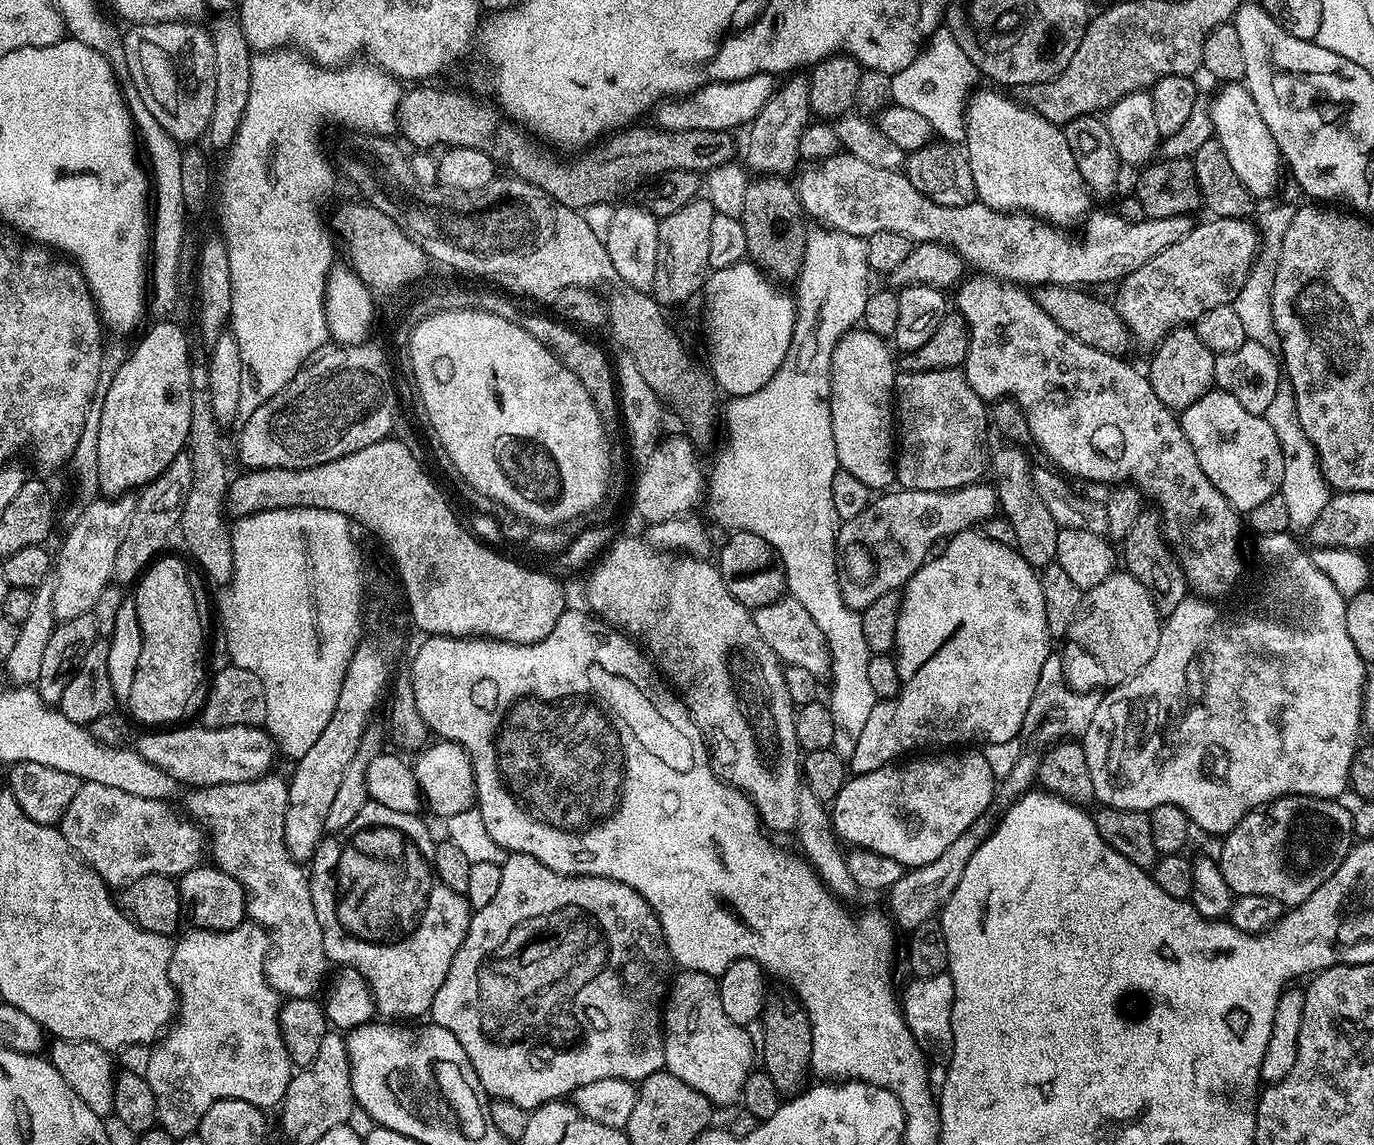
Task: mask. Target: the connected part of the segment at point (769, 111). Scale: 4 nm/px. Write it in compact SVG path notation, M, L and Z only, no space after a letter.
M796 74L785 80L788 81L785 84L783 81L777 87L770 102L766 102L766 106L758 110L752 123L747 125L748 145L744 148L743 163L749 173L784 178L789 175L787 172L797 171L796 164L798 165L800 160L800 139L810 123L812 112L810 90L808 81L803 75Z

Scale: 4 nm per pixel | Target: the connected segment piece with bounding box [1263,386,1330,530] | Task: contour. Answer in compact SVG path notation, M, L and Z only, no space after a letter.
M1277 387L1274 398L1264 411L1263 417L1274 429L1274 434L1278 437L1278 446L1282 446L1284 469L1278 495L1286 498L1292 528L1307 530L1312 527L1312 521L1316 519L1319 512L1328 505L1330 489L1320 469L1320 462L1316 458L1316 448L1310 442L1310 438L1306 438L1306 430L1302 430L1302 422L1298 422L1296 399L1291 387Z

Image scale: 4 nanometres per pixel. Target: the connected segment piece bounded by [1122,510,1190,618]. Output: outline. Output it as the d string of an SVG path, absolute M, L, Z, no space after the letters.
M1141 510L1138 522L1134 522L1133 529L1122 542L1122 568L1134 578L1138 578L1142 586L1146 586L1157 613L1166 618L1174 614L1174 610L1178 610L1180 603L1189 595L1190 589L1184 571L1180 569L1180 561L1176 559L1173 549L1162 533L1160 514L1154 510L1148 511Z

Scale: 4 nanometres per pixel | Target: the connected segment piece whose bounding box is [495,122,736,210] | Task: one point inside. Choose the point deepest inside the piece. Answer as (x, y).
(627, 157)

